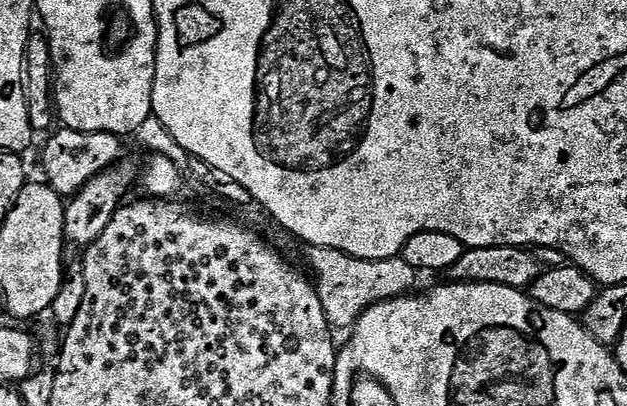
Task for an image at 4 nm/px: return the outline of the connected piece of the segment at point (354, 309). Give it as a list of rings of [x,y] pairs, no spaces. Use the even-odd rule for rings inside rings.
[[[309,248],[308,261],[316,272],[314,284],[316,294],[320,297],[322,311],[326,311],[326,319],[333,330],[351,330],[360,316],[372,305],[380,301],[388,301],[392,297],[403,297],[418,278],[417,269],[406,263],[401,256],[367,261],[346,255],[333,249]]]

